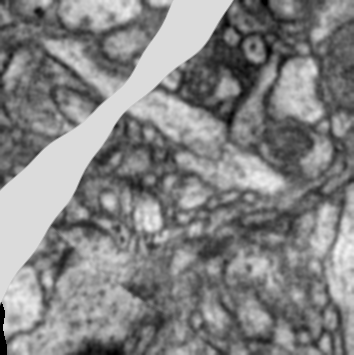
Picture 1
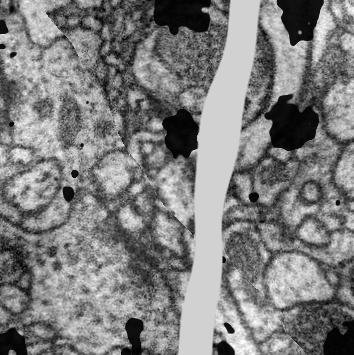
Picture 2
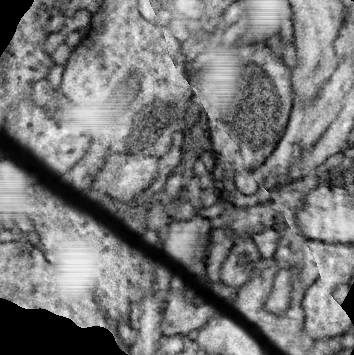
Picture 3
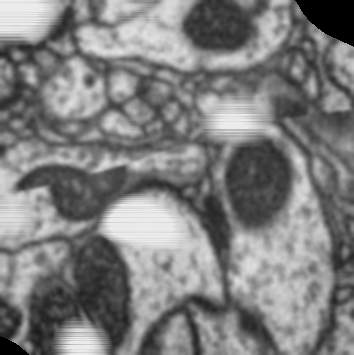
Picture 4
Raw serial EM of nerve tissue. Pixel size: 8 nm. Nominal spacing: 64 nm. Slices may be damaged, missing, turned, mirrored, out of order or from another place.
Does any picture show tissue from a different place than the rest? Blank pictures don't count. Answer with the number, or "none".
4

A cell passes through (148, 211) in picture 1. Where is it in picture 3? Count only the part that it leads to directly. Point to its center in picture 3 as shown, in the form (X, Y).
(124, 177)

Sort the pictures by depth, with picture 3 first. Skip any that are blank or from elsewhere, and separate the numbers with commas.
3, 2, 1

